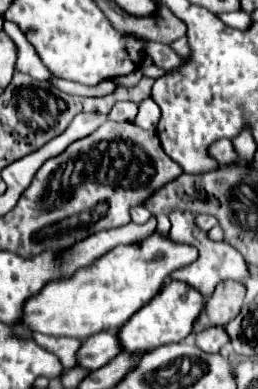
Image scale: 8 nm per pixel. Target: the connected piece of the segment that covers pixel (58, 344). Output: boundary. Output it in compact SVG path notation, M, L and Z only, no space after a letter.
M34 334L34 340L38 346L42 346L44 350L52 352L58 356L58 360L62 362L62 366L66 370L74 368L74 358L76 358L76 350L82 344L76 338L54 338L54 336L44 336L44 334Z

